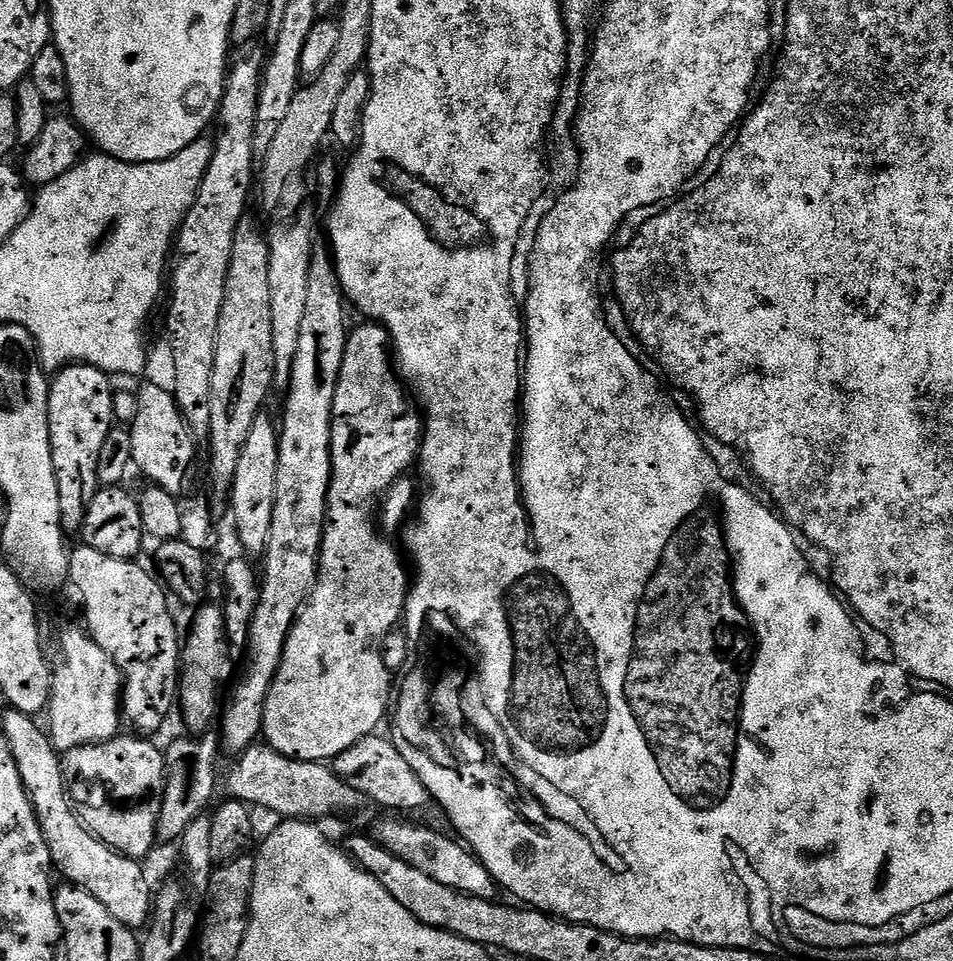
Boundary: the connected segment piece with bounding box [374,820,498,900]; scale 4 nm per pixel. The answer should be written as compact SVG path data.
M396 820L378 821L376 832L374 831L377 844L390 850L390 854L402 858L402 862L414 866L414 870L422 870L422 874L442 882L442 886L450 886L450 890L465 892L474 898L496 900L498 885L495 878L489 874L482 861L472 853L471 847L449 836L444 832L435 832L424 824L399 824Z

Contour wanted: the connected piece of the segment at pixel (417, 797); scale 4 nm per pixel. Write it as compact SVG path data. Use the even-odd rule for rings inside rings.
M380 734L362 738L350 750L338 754L334 761L334 770L354 790L364 796L365 801L381 804L384 808L393 808L396 812L416 812L430 804L426 786L420 772L406 758L402 758L399 748L391 739L383 740Z

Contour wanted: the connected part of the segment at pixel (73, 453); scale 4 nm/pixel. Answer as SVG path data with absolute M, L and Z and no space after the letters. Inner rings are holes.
M67 364L51 377L48 386L50 450L54 458L54 478L58 482L60 524L65 533L79 533L84 527L86 510L101 487L98 478L98 453L106 434L114 427L113 377L89 364Z

